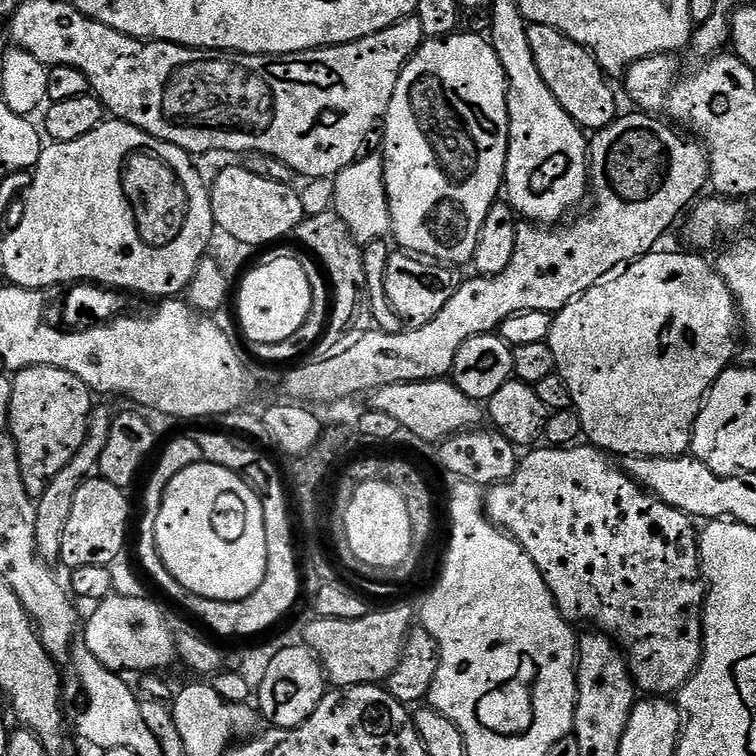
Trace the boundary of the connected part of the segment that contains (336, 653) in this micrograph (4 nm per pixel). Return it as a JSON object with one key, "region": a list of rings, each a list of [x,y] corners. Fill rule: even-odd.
{"region":[[[396,604],[393,608],[384,608],[381,612],[369,610],[365,616],[357,620],[321,620],[312,618],[304,628],[303,643],[311,648],[320,658],[324,666],[325,677],[337,688],[349,688],[359,684],[383,685],[388,675],[398,666],[400,655],[409,632],[414,627],[414,612],[404,604]]]}

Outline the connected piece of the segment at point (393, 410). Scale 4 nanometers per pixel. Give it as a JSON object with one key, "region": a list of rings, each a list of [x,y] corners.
{"region":[[[447,379],[442,380],[423,380],[421,384],[391,384],[390,386],[382,386],[371,393],[370,404],[371,411],[381,412],[382,414],[390,414],[390,418],[394,418],[399,422],[401,429],[405,433],[409,432],[412,436],[417,436],[420,440],[436,440],[435,442],[443,442],[449,436],[456,435],[457,432],[466,432],[477,427],[476,424],[482,420],[482,408],[475,400],[471,400],[466,394],[462,394],[462,390],[458,390],[456,385]]]}

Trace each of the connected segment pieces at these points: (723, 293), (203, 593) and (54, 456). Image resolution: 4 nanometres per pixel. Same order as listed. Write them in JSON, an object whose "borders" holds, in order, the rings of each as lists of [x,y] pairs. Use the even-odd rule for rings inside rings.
{"borders":[[[[653,250],[644,256],[640,260],[634,260],[631,264],[627,265],[619,274],[613,275],[611,278],[600,281],[599,284],[595,284],[590,290],[583,292],[577,300],[572,300],[567,304],[562,311],[555,313],[552,317],[552,329],[548,335],[546,343],[550,346],[550,350],[554,350],[554,362],[556,363],[556,371],[559,372],[560,377],[566,382],[566,386],[570,386],[570,394],[572,395],[572,408],[578,414],[580,419],[580,427],[582,429],[583,435],[588,436],[587,443],[589,445],[595,446],[605,453],[613,454],[612,452],[617,452],[620,458],[626,456],[683,456],[685,453],[691,449],[692,446],[692,431],[696,425],[696,419],[700,413],[701,401],[707,396],[708,391],[711,390],[713,382],[715,382],[723,372],[725,372],[728,367],[733,363],[732,360],[736,356],[736,336],[738,340],[738,333],[742,328],[742,321],[740,318],[740,313],[738,311],[738,305],[736,300],[732,296],[732,291],[726,286],[726,282],[722,279],[719,271],[715,267],[712,268],[703,260],[703,255],[693,254],[691,251],[683,250],[684,252],[660,252],[661,250]]],[[[201,462],[182,470],[166,490],[156,523],[156,555],[185,593],[207,600],[241,600],[266,578],[268,543],[260,499],[236,472]]],[[[54,366],[21,368],[11,377],[12,397],[8,411],[8,428],[16,443],[22,482],[33,498],[50,486],[54,474],[74,458],[88,433],[88,422],[94,415],[94,393],[74,374]]]]}

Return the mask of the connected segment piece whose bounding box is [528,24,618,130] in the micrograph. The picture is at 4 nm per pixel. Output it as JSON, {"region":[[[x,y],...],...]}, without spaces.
{"region":[[[529,24],[528,37],[530,54],[534,54],[538,74],[542,74],[542,82],[550,86],[550,94],[558,98],[558,106],[562,106],[562,110],[566,110],[566,114],[570,114],[570,118],[574,118],[574,122],[585,130],[599,130],[610,126],[618,116],[616,96],[608,85],[609,77],[591,52],[550,26]]]}

